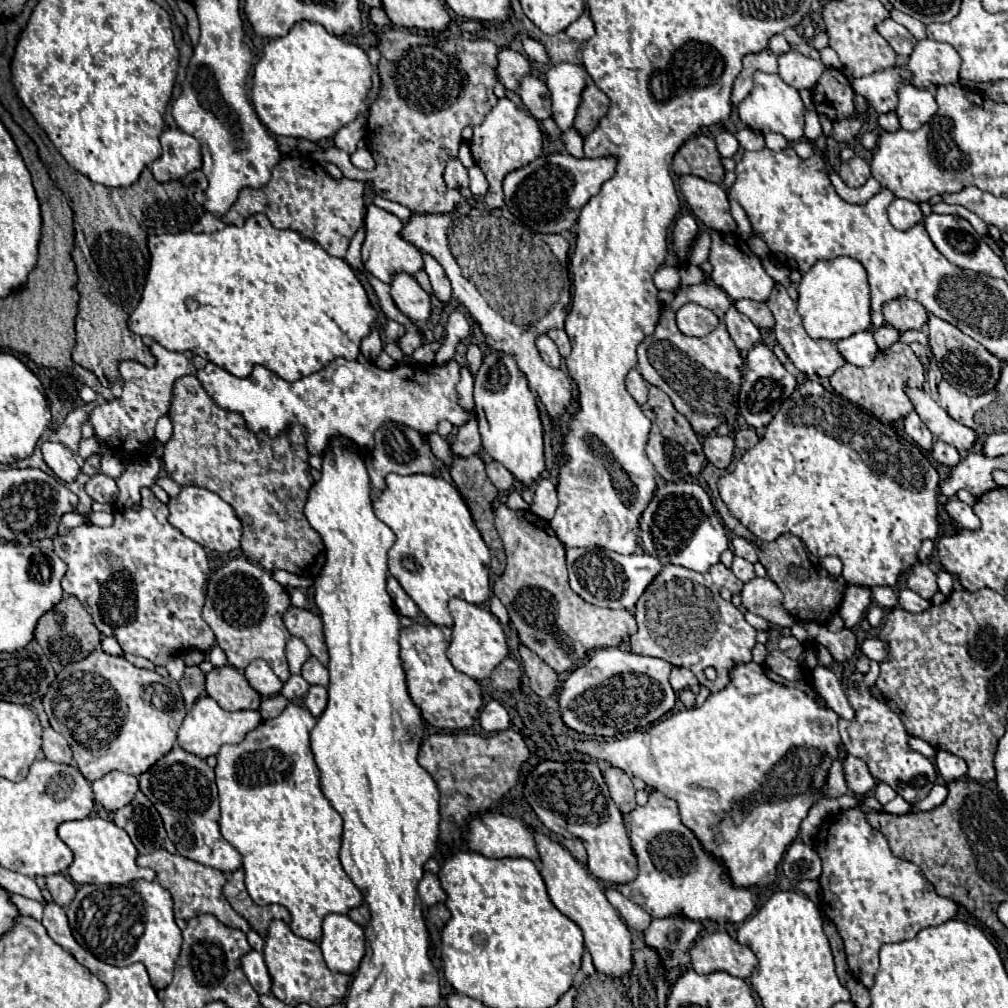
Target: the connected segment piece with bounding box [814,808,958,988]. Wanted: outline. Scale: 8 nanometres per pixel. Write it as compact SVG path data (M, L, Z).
M850 808L826 818L820 826L814 848L824 866L820 876L820 908L836 924L844 940L852 976L866 988L874 984L878 950L882 944L910 940L928 926L952 920L958 912L954 900L936 894L920 866L890 852L888 840L868 824L862 808Z

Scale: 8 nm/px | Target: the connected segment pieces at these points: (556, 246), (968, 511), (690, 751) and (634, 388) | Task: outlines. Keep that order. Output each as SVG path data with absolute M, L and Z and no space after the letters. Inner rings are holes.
M472 208L468 212L456 210L450 214L414 214L410 222L406 222L402 236L416 244L422 252L432 254L444 266L446 276L452 282L454 298L480 324L486 344L516 360L518 368L528 378L530 388L536 390L548 416L558 420L572 402L572 384L566 372L544 364L534 346L534 340L551 329L564 329L568 313L565 308L568 308L570 302L570 280L568 274L564 274L556 276L552 282L550 272L568 270L568 240L560 234L532 232L528 226L508 214L506 208ZM478 288L484 292L484 296L488 296L488 302L478 292ZM490 304L496 308L496 312L490 308ZM528 368L536 368L536 372L528 372Z
M956 496L950 498L942 508L946 510L946 514L948 514L958 526L962 526L962 528L970 528L970 530L980 528L980 520L978 520L978 516L972 512L972 508L970 508L968 504L964 504L962 500L958 500Z
M748 662L748 664L736 664L732 670L730 670L730 684L720 690L718 694L710 694L704 702L704 706L700 708L690 708L690 710L682 710L682 712L676 712L668 718L662 718L658 720L650 730L640 730L632 733L620 734L614 740L608 740L608 742L602 742L602 740L586 740L586 742L574 742L566 736L558 736L558 738L546 738L552 746L560 746L560 748L566 748L566 750L578 750L578 752L584 752L592 758L598 758L598 760L606 760L610 762L612 766L618 766L622 768L624 772L628 772L630 776L640 776L648 786L664 792L666 796L674 798L680 806L680 816L682 816L682 822L698 836L698 840L704 844L704 848L708 852L712 852L716 858L722 860L722 864L726 866L732 882L736 886L766 886L774 880L774 874L776 874L776 866L778 862L782 860L788 844L798 836L798 830L800 830L800 822L808 816L810 808L816 804L816 800L820 798L824 786L826 786L826 780L828 780L828 772L832 768L832 762L834 760L840 760L842 764L842 770L844 770L844 780L846 780L846 786L858 794L858 796L864 796L866 792L870 792L874 786L876 786L876 780L872 778L872 774L868 772L868 766L864 764L864 760L856 758L856 756L850 756L846 754L846 758L840 758L840 734L838 734L838 714L832 712L828 706L822 706L818 704L816 700L816 686L812 684L812 676L810 676L812 670L808 668L802 668L802 676L794 682L788 682L788 680L774 680L772 674L762 666L762 664L756 664L756 662Z
M632 368L626 376L626 388L630 392L630 396L638 402L638 404L644 404L648 400L648 382L642 378L642 374Z

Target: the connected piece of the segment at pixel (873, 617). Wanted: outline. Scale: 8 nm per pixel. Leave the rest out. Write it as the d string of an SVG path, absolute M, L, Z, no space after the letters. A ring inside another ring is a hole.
M877 604L872 605L867 611L866 619L868 619L872 627L879 627L881 625L884 614L885 610L882 607Z

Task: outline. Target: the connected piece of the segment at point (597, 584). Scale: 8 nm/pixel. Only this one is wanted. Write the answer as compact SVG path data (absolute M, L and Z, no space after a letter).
M568 548L566 550L570 588L594 606L632 610L648 584L660 574L662 564L648 554L616 554L606 548Z

